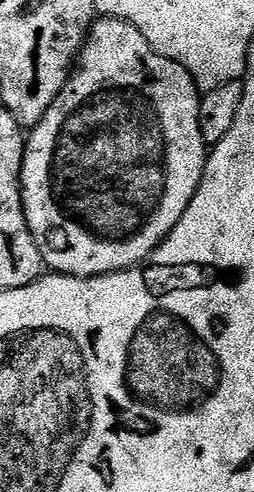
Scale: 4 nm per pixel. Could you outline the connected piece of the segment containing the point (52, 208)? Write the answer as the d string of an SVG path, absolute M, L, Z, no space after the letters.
M106 16L100 17L96 21L95 25L91 27L91 33L88 34L87 41L83 43L83 48L80 50L77 59L77 65L74 67L71 77L67 79L65 88L57 96L57 100L53 100L49 112L45 112L43 119L26 135L27 151L23 157L23 211L27 217L33 240L43 257L44 267L48 271L56 274L66 274L69 278L100 278L103 274L115 274L119 270L129 270L132 266L146 263L147 259L151 257L152 252L169 236L169 232L173 232L173 228L179 223L181 216L185 216L185 212L189 208L189 204L193 200L193 196L203 179L203 170L207 167L209 147L201 136L201 124L199 123L200 97L201 91L195 84L194 76L181 64L174 62L173 59L158 54L149 44L149 40L145 40L145 36L141 36L141 32L135 26L131 26L128 22L123 22L119 18L108 18Z

